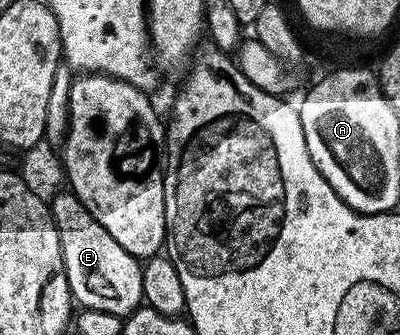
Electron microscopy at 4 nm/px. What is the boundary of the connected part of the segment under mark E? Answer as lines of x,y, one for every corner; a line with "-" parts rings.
59,192
49,203
50,215
60,232
60,248
64,256
64,272
68,276
75,303
87,310
99,310
125,316
143,305
143,263
134,258
94,219
93,213
73,192

